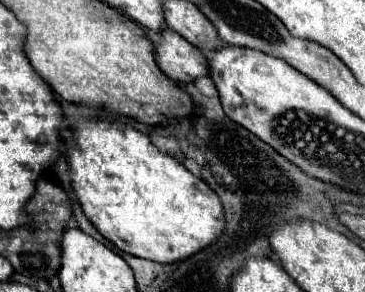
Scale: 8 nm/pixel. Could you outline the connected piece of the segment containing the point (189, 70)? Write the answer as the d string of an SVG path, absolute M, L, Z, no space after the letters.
M171 29L159 31L155 45L155 61L159 69L173 81L191 83L195 77L207 75L207 59L197 47Z

